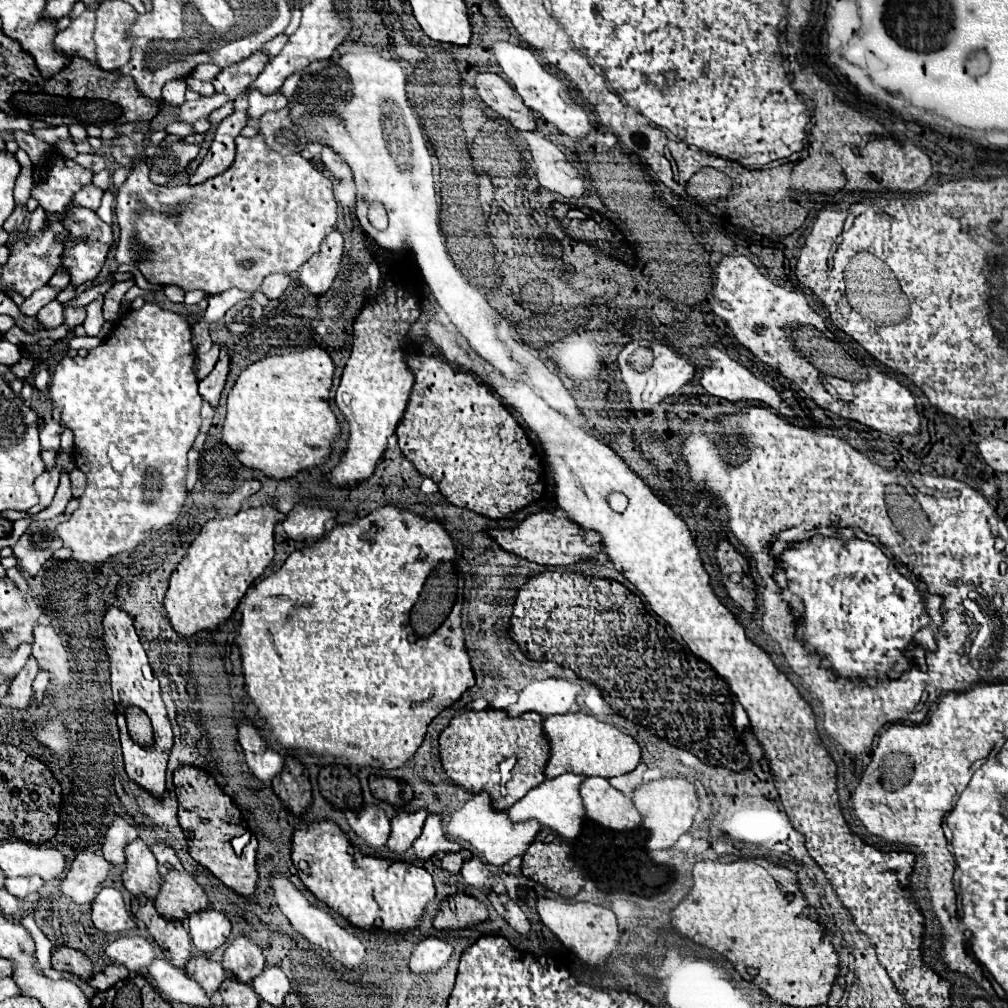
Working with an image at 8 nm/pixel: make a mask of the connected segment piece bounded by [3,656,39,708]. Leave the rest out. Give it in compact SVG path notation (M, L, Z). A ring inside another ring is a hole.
M29 656L25 668L17 674L17 678L13 680L11 684L11 690L9 694L5 696L3 704L11 706L11 708L27 708L29 706L29 700L31 700L31 682L33 678L37 676L37 660L33 656Z

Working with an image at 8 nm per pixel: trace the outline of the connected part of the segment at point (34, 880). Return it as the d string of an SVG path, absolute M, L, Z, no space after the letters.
M29 876L29 878L7 878L5 888L9 894L15 898L27 898L31 892L37 892L43 886L43 880L39 876Z

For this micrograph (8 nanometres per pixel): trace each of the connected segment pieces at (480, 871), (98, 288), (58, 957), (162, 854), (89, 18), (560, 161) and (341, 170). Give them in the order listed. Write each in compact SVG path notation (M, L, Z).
M477 856L477 858L471 858L471 860L465 860L463 862L463 868L461 868L461 876L463 876L463 882L477 888L477 890L483 890L485 894L491 894L491 892L497 892L497 894L505 894L505 886L501 882L499 876L491 874L489 870L485 870L485 862Z
M110 282L92 286L91 288L87 289L86 291L78 295L76 298L69 301L68 306L74 306L74 307L86 306L87 304L89 304L89 302L92 302L99 296L105 295L111 287L112 284Z
M61 946L61 948L53 950L53 968L59 972L71 972L71 974L83 978L85 982L91 980L91 976L93 976L91 960L83 952L69 948L69 946Z
M157 844L151 850L159 862L159 872L163 876L163 886L155 900L157 912L165 920L185 922L185 918L191 912L207 910L209 900L203 888L195 882L195 878L189 872L185 872L173 848Z
M85 10L79 18L73 20L73 24L65 30L61 30L53 44L55 50L67 54L67 56L81 56L87 58L89 62L97 64L97 56L95 56L95 42L93 42L93 32L95 32L95 12L93 10Z
M519 132L519 136L527 142L531 168L543 188L559 192L565 198L579 198L587 190L587 178L567 162L565 154L555 144L541 138L537 132Z
M325 146L323 152L321 152L321 162L323 162L325 170L327 170L335 180L343 180L345 174L351 174L349 166L347 166L339 156L335 156L335 152L333 152L331 148L327 148L327 146Z

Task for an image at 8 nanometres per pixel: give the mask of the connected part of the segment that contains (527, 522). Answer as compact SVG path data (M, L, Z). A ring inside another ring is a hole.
M547 510L529 514L515 528L507 528L507 530L491 528L489 534L493 536L495 542L501 544L503 550L507 550L507 552L511 552L511 554L515 554L519 558L525 558L529 562L537 562L541 566L557 566L557 564L567 566L567 564L575 564L575 562L581 562L581 560L593 556L591 554L591 546L601 548L601 538L595 532L581 530L571 520L557 518L551 512L547 512Z

